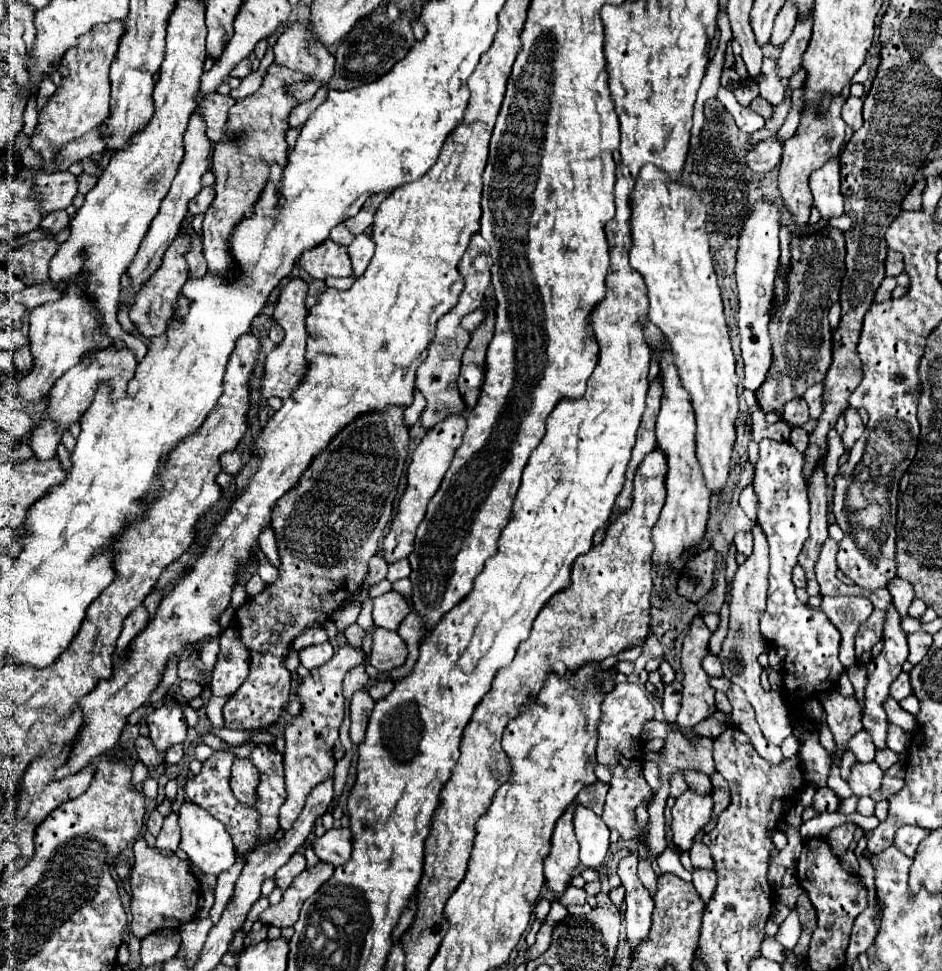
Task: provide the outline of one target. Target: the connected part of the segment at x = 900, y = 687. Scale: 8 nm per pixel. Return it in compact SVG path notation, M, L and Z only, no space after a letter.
M901 673L901 675L891 683L889 695L895 697L897 701L901 701L901 699L905 699L905 697L911 695L911 683L909 683L909 675L907 675L907 673Z

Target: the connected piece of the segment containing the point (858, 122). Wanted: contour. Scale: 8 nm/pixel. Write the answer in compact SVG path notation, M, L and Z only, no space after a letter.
M849 97L843 105L843 111L841 111L841 117L843 121L851 127L851 129L859 129L863 125L863 119L861 119L861 111L863 111L863 101L859 97Z

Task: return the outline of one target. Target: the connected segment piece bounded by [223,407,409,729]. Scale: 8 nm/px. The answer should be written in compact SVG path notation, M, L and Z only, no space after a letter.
M393 407L385 415L365 415L357 419L351 427L345 427L333 443L317 457L311 467L301 477L299 487L289 491L273 509L271 527L277 537L277 547L281 555L279 581L265 587L255 599L247 599L241 609L235 611L237 627L241 641L251 653L251 671L245 683L235 695L229 697L223 707L223 719L227 729L251 729L267 727L279 719L281 711L289 699L291 673L285 669L283 659L293 639L305 631L309 625L321 625L331 619L333 611L341 605L343 599L357 595L369 559L379 549L379 539L391 519L393 499L401 473L405 469L405 459L409 451L409 429L403 423L403 407Z

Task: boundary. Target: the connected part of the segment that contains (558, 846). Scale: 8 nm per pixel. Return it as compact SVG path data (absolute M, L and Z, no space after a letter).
M575 805L559 817L551 837L551 853L545 859L547 885L559 895L565 893L575 869L579 867L579 843L573 831L573 813Z

